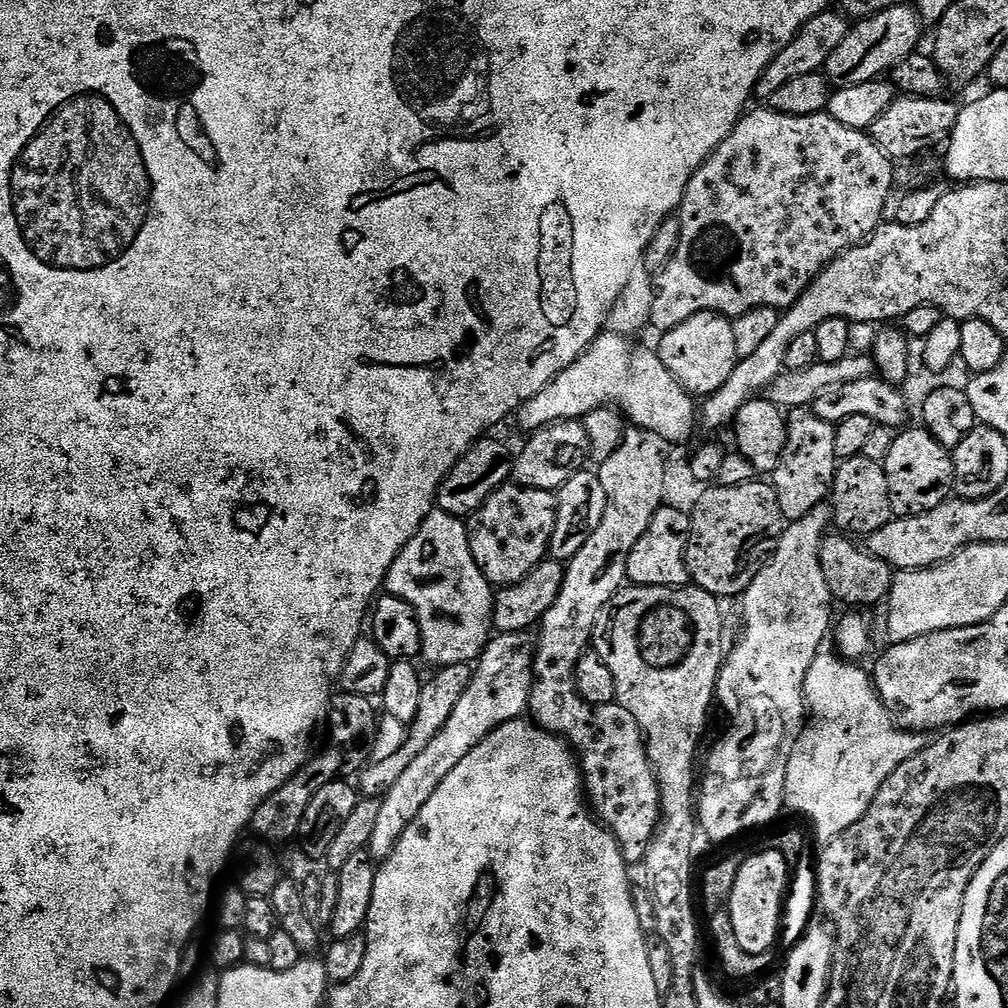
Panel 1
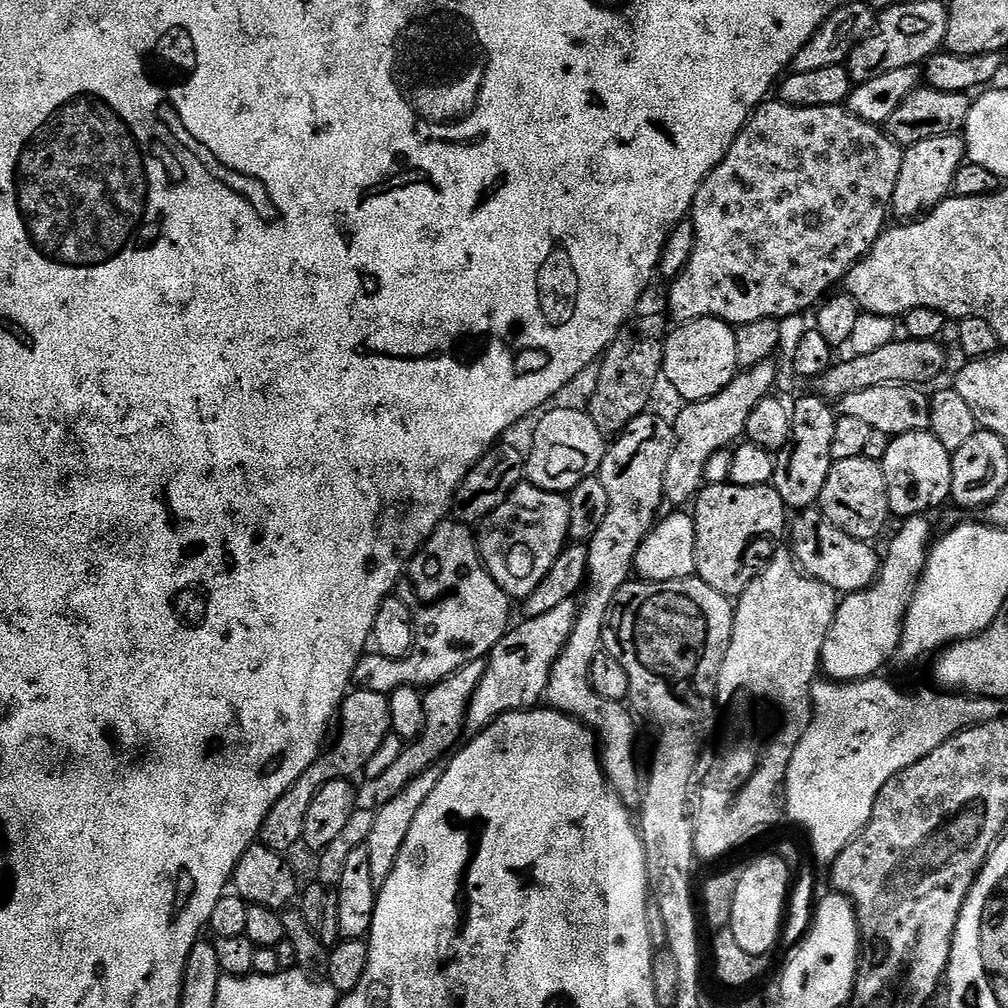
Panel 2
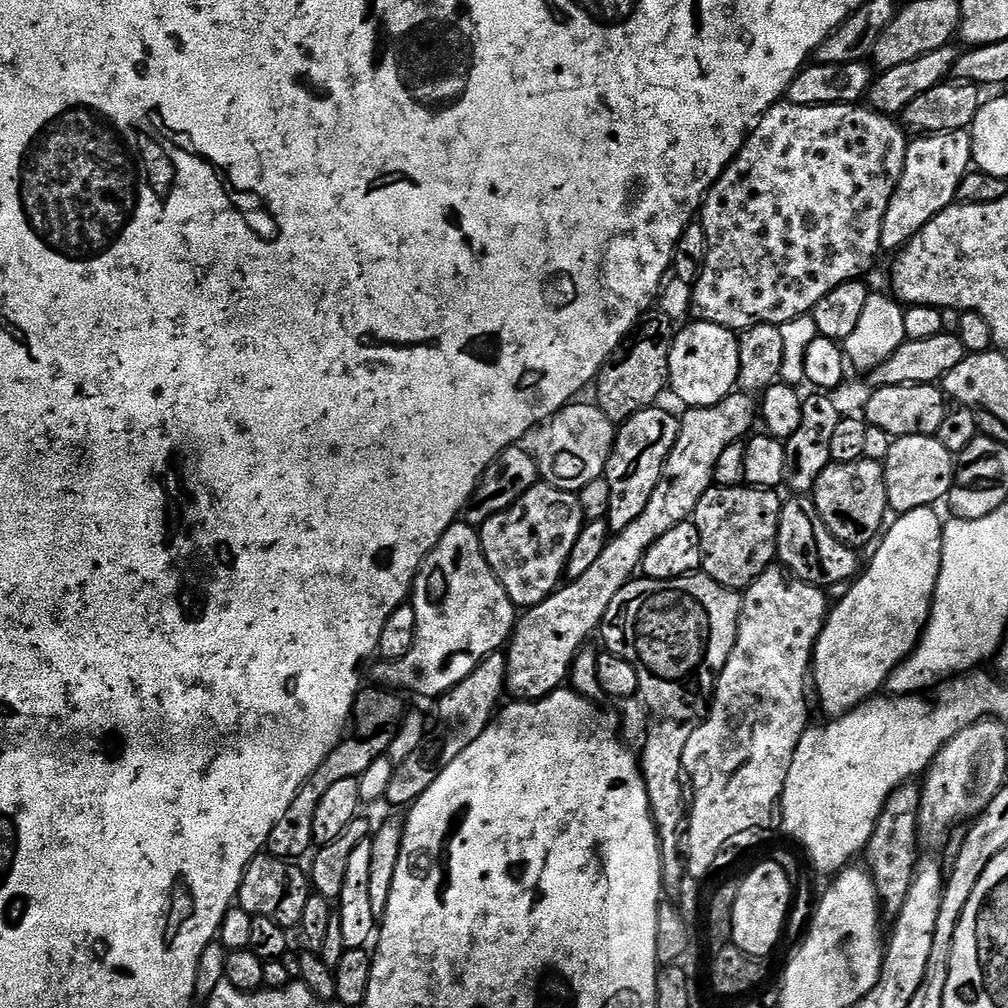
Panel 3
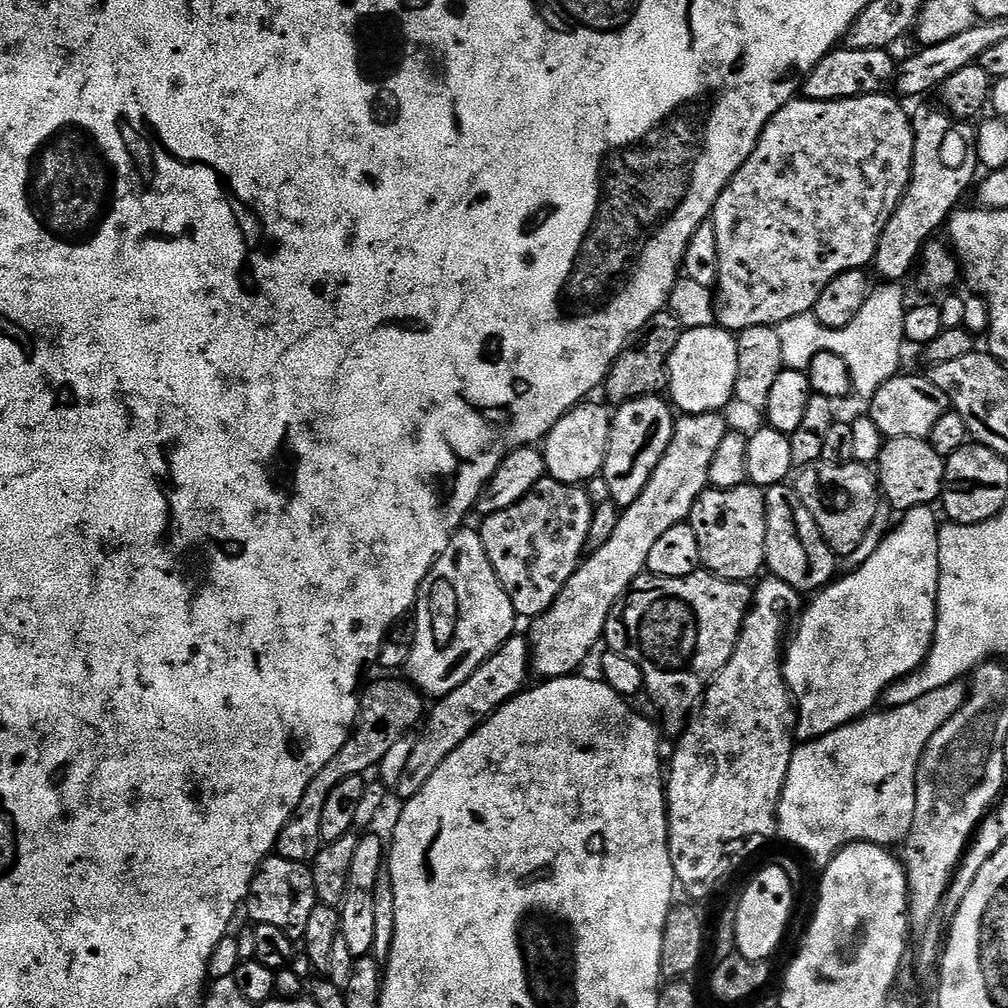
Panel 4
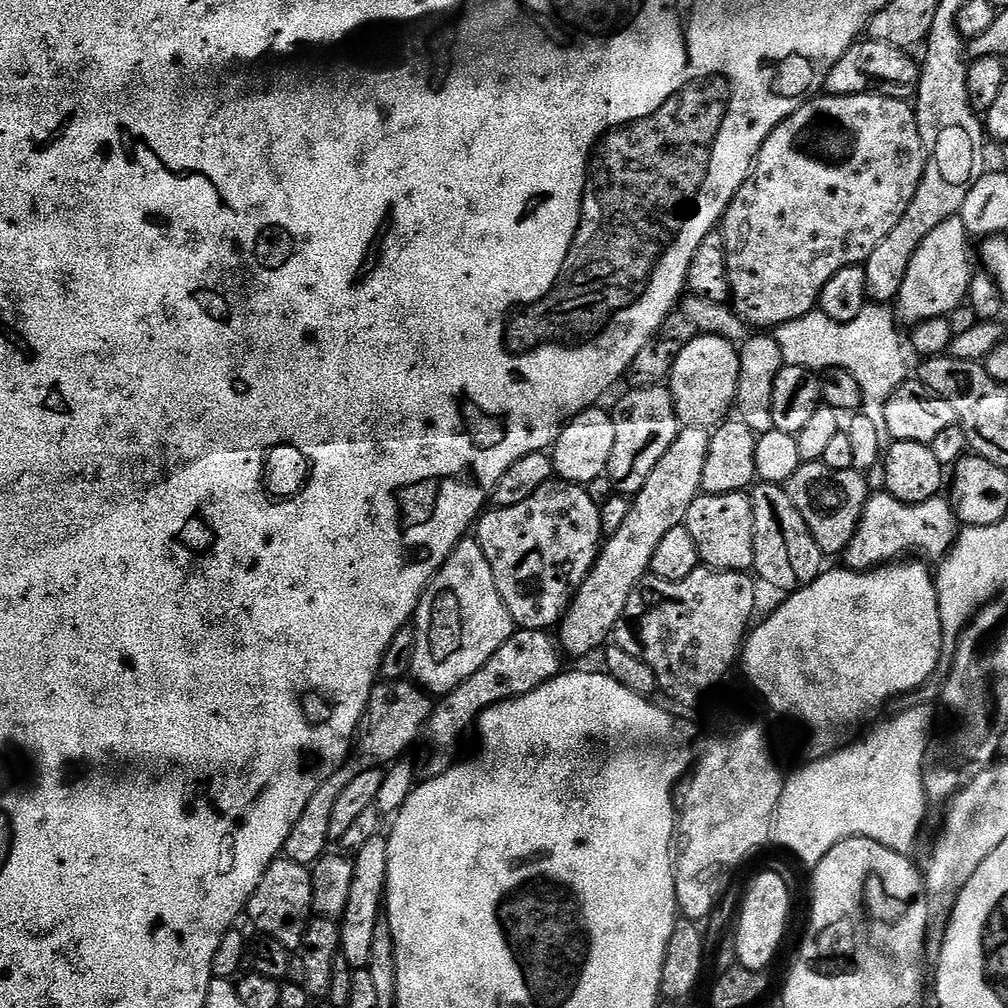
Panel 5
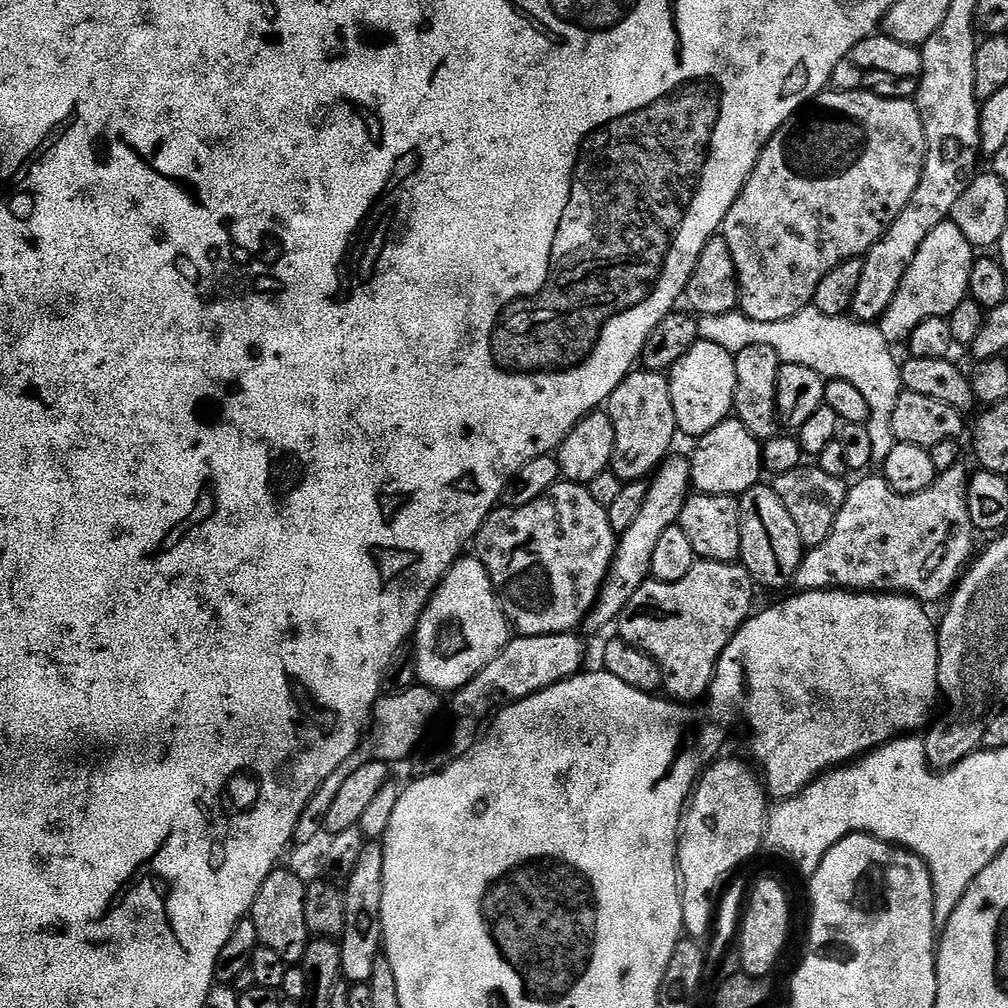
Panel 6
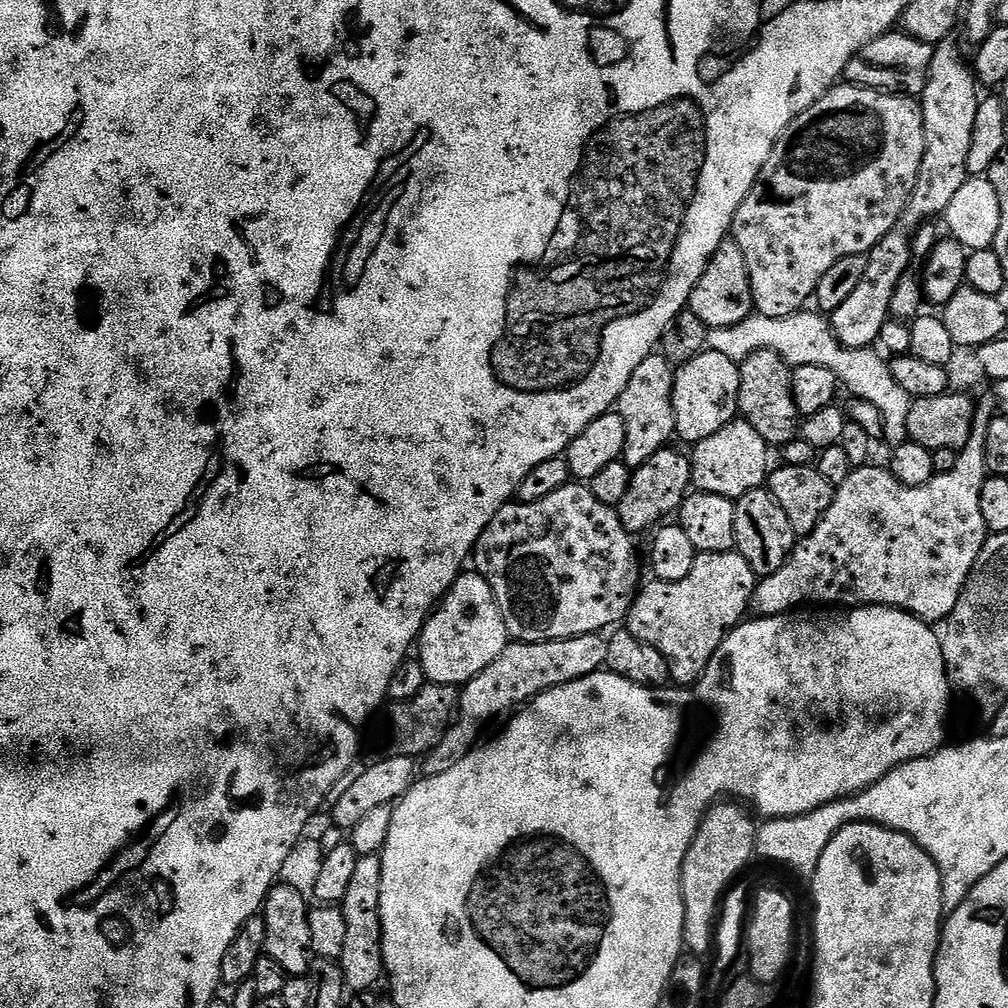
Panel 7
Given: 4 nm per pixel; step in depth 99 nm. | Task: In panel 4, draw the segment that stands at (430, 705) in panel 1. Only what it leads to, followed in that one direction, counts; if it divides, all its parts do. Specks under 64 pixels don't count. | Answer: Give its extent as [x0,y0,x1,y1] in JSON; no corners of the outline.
[394,634,530,802]

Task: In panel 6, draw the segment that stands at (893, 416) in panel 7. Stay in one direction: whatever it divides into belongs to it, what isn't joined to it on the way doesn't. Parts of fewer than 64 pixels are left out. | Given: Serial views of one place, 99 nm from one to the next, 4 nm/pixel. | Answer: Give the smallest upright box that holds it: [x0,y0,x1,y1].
[696,306,902,462]

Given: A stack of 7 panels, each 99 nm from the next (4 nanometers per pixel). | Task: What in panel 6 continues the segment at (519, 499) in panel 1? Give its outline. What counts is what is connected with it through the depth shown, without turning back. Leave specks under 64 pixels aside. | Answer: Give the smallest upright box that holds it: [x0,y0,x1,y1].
[474,482,617,636]

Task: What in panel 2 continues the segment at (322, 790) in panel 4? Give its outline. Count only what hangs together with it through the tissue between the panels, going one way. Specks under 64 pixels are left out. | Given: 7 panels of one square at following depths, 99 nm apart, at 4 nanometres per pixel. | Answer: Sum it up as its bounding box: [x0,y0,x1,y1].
[258,687,392,854]

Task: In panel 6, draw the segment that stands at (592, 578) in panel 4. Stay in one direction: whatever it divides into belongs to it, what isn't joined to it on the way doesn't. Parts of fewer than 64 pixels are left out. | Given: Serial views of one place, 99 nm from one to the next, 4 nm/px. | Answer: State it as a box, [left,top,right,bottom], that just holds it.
[586,455,693,632]

